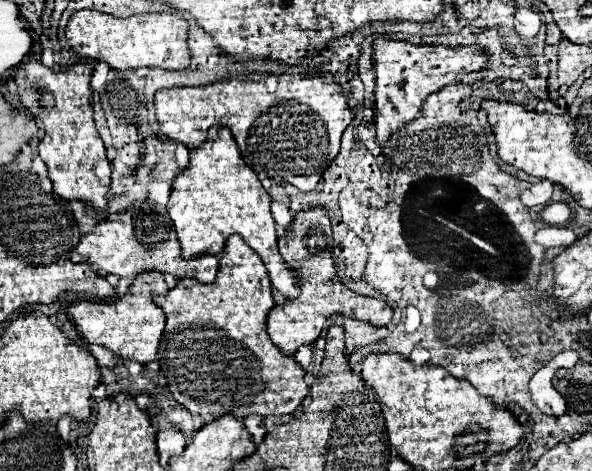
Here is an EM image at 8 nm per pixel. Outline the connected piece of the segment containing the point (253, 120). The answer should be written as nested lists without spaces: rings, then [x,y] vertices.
[[[252,74],[230,80],[220,80],[202,88],[166,88],[156,92],[154,98],[156,118],[160,124],[158,140],[174,140],[184,144],[186,148],[198,148],[206,140],[206,132],[212,126],[230,128],[240,148],[244,162],[256,172],[266,174],[270,178],[282,178],[284,182],[308,192],[316,188],[324,168],[336,158],[340,152],[340,138],[346,126],[352,122],[352,114],[346,102],[346,96],[332,80],[332,76],[324,74]]]

